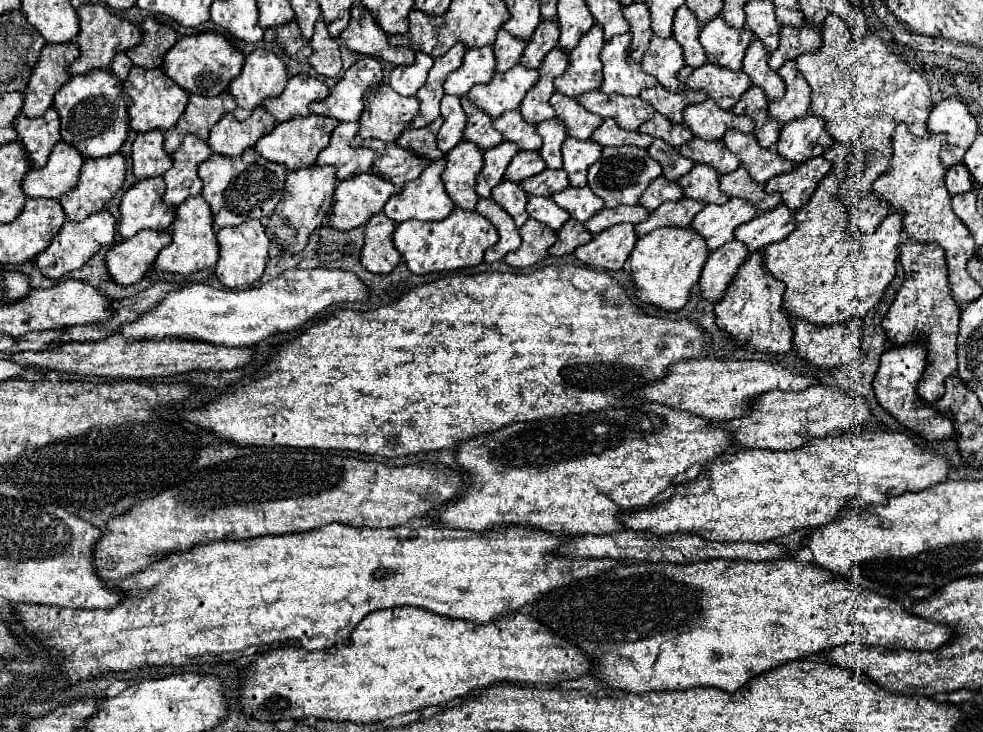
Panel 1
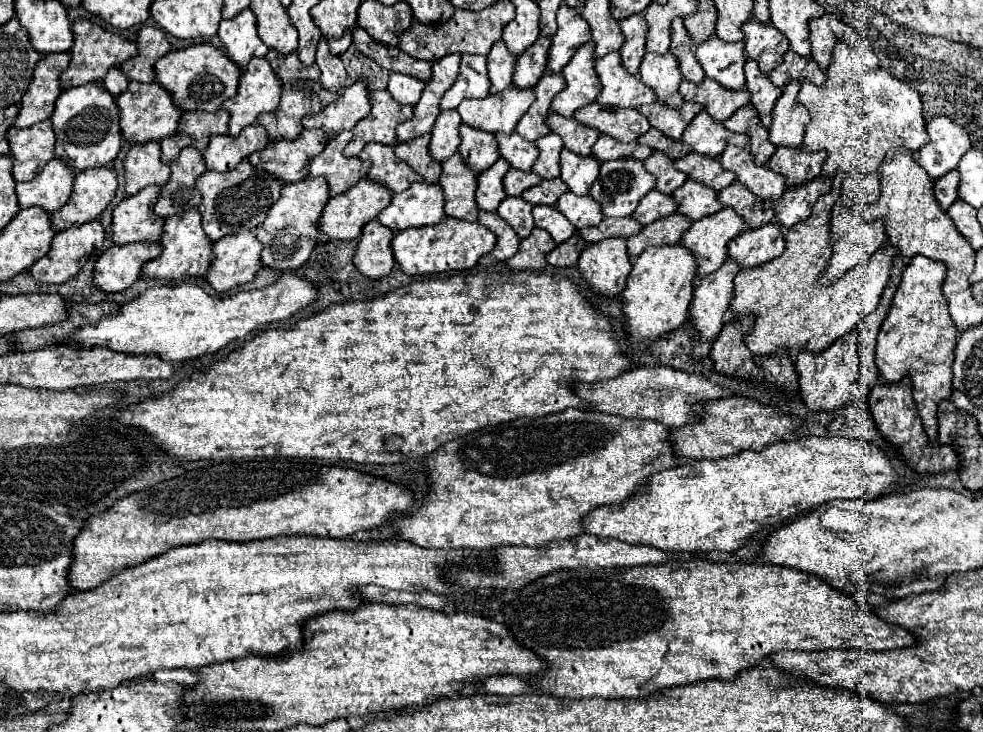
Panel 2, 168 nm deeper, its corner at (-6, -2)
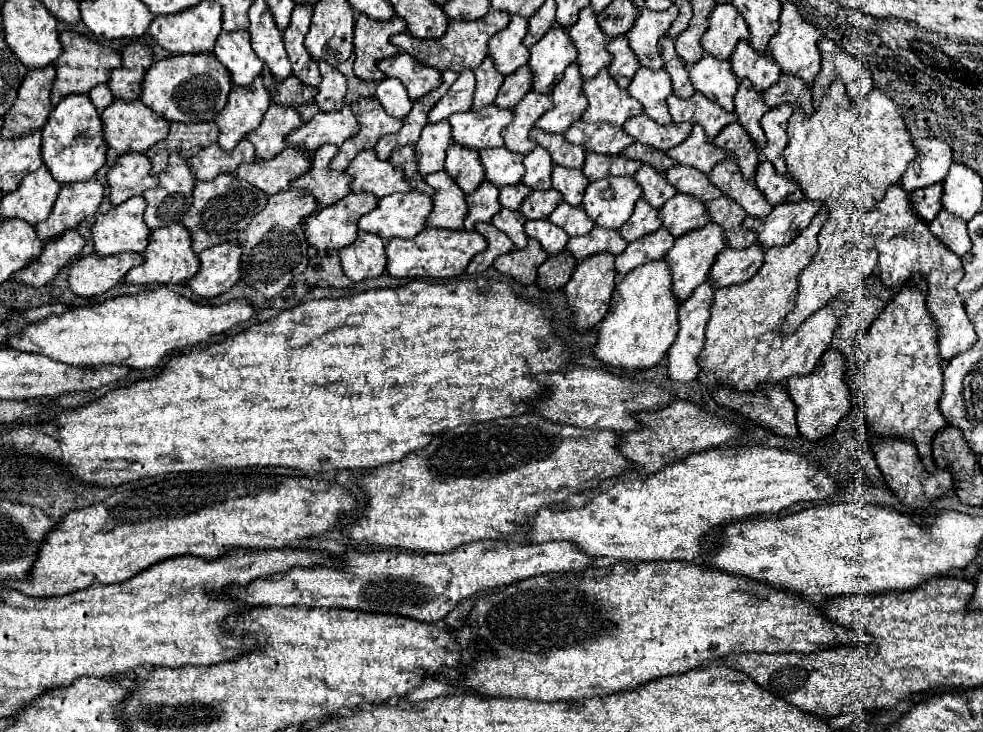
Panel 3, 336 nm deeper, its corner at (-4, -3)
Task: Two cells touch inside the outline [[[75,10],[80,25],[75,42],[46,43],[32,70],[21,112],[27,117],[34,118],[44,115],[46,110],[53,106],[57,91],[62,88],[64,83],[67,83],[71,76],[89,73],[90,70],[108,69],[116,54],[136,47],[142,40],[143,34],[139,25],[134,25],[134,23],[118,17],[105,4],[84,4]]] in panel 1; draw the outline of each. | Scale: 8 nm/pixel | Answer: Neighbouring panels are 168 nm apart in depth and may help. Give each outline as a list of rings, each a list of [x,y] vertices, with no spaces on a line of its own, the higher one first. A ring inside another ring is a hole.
[[[84,4],[75,10],[80,25],[75,43],[78,43],[80,47],[80,57],[77,57],[71,67],[68,68],[71,76],[89,73],[90,70],[108,69],[116,54],[136,47],[142,40],[143,34],[139,25],[134,25],[134,23],[118,17],[105,4]]]
[[[73,41],[44,45],[26,88],[22,114],[40,117],[53,106],[55,94],[71,77],[68,68],[80,57],[79,50]]]

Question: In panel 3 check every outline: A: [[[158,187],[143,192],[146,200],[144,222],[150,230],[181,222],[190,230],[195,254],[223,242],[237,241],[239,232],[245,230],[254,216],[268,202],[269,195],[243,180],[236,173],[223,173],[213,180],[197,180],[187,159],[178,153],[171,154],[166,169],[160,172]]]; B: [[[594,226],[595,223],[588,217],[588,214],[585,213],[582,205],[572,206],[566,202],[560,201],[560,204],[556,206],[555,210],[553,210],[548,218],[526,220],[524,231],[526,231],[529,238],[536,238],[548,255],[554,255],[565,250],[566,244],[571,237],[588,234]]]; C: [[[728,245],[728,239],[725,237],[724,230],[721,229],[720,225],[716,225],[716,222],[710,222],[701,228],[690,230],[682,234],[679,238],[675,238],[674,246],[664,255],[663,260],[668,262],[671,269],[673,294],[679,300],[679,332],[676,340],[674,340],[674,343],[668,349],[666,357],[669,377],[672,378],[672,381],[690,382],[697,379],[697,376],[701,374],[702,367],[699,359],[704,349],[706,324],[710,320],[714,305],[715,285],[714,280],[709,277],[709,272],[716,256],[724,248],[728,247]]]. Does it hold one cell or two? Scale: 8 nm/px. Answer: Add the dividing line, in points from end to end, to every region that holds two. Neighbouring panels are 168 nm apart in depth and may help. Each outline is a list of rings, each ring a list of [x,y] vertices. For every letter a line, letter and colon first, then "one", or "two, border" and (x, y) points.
A: two, border (197, 180), (192, 188), (191, 203), (181, 221)
B: two, border (547, 219), (559, 227), (570, 237)
C: two, border (708, 276), (687, 298), (679, 301)

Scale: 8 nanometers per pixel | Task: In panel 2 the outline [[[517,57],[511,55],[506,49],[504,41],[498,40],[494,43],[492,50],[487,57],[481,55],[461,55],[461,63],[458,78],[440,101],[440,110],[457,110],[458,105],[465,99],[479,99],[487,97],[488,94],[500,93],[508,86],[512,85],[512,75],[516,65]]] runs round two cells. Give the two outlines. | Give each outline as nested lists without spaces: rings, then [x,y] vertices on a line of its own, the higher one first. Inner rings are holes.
[[[504,41],[494,43],[492,50],[487,54],[487,72],[490,79],[489,94],[500,93],[512,85],[512,75],[517,57],[506,49]]]
[[[461,55],[458,78],[440,101],[440,110],[457,110],[465,99],[487,97],[490,91],[490,79],[487,72],[487,57],[481,55]]]

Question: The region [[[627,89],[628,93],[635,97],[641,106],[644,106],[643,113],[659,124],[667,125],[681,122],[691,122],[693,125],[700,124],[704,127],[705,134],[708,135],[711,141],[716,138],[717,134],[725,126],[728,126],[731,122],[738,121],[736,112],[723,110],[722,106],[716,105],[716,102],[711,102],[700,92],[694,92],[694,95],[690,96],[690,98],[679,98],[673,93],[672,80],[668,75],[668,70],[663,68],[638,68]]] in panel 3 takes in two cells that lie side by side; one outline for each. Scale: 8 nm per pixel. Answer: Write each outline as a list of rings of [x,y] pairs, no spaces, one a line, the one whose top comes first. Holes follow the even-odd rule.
[[[638,68],[627,89],[628,93],[635,97],[641,106],[644,106],[643,113],[648,117],[659,124],[673,123],[667,103],[668,97],[673,94],[672,80],[668,70]]]
[[[697,91],[686,99],[673,93],[668,97],[667,103],[673,123],[700,124],[711,141],[725,126],[738,121],[736,112],[723,110],[722,106],[716,105],[716,102],[711,102]]]

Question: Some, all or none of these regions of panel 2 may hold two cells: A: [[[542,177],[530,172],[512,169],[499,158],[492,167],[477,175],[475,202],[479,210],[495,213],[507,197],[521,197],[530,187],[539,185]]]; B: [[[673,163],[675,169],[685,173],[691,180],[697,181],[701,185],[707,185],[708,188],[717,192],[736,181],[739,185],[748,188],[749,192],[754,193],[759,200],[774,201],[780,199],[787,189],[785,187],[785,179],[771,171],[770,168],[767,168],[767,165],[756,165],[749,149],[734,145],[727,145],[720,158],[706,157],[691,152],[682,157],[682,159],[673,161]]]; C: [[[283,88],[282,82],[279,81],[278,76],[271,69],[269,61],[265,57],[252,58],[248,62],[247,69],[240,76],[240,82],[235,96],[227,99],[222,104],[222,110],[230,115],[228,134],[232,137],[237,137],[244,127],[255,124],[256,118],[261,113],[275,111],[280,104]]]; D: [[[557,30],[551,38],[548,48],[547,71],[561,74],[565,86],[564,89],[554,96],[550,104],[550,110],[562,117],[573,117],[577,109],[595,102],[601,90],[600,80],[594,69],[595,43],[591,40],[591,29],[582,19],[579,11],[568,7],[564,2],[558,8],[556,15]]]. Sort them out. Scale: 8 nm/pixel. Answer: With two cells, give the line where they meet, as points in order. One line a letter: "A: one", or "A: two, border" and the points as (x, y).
A: two, border (511, 168), (502, 178), (503, 190), (507, 195)
B: two, border (719, 158), (719, 163), (729, 170), (736, 180)
C: one
D: two, border (590, 40), (584, 42), (575, 51), (561, 70), (561, 74)

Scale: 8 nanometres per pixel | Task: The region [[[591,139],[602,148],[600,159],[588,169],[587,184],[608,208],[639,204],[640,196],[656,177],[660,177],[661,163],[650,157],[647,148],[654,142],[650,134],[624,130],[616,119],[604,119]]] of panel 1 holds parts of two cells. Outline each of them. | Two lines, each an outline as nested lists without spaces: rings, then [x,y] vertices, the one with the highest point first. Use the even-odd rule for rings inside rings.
[[[612,118],[604,119],[594,131],[591,139],[596,141],[602,148],[624,145],[648,148],[654,142],[654,138],[650,134],[641,134],[638,130],[624,130],[624,128],[619,127],[616,119]]]
[[[624,145],[604,147],[600,159],[588,169],[587,184],[608,208],[639,204],[640,196],[656,177],[660,177],[661,163],[650,157],[647,148]]]

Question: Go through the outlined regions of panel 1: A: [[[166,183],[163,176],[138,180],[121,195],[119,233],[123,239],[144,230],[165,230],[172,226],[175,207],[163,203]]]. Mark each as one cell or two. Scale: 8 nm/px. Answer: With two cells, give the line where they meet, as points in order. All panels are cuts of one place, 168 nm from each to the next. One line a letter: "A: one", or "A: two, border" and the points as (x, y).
A: one

